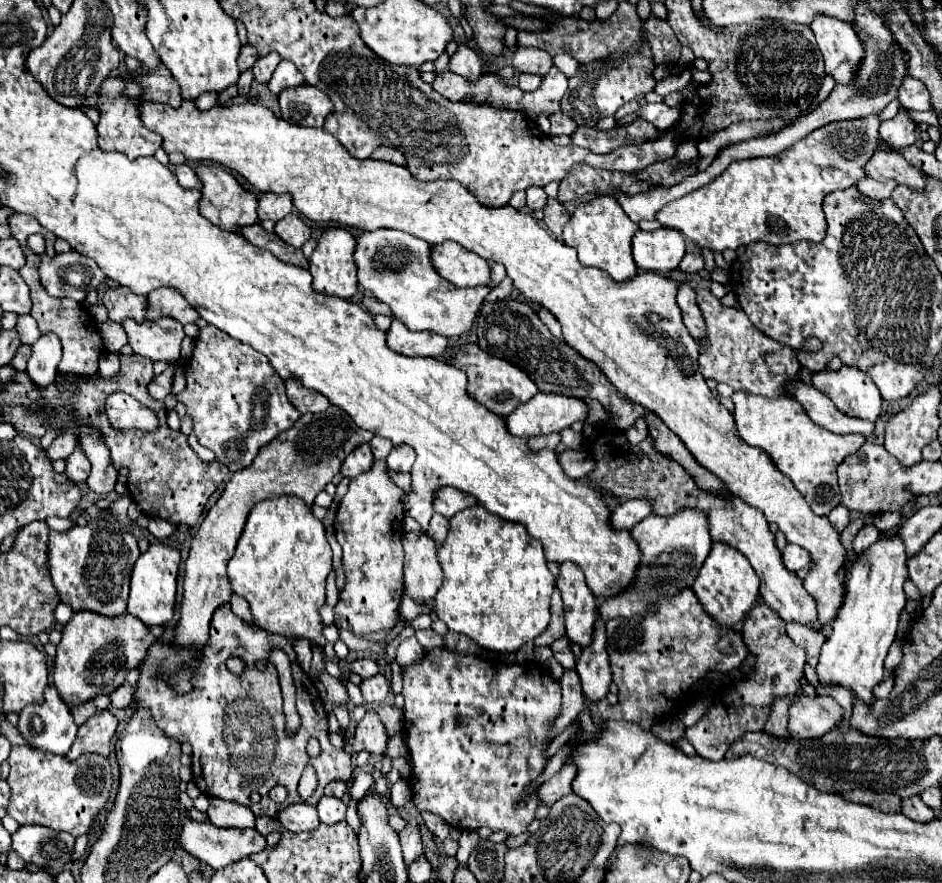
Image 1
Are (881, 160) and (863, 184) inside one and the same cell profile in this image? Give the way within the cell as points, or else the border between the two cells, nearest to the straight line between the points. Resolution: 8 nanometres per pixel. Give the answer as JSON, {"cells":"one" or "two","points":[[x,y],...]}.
{"cells":"two","points":[[865,177],[873,178],[874,180],[880,182],[887,182],[888,180],[892,179],[895,180],[898,184]]}

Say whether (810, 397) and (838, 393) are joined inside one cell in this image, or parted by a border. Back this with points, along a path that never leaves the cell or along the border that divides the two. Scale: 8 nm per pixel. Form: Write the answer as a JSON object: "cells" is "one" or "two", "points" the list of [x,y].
{"cells":"two","points":[[813,385],[822,394],[828,396],[840,412],[874,423]]}

